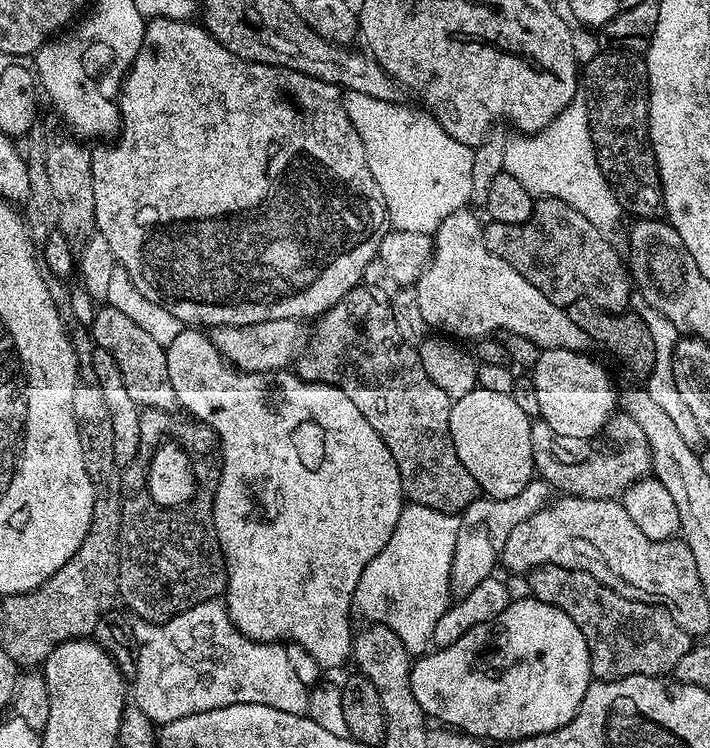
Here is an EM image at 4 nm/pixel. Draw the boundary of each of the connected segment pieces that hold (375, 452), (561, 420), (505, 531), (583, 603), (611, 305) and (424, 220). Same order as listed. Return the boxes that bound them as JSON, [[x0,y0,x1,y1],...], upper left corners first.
[[164,326,406,669],[530,348,618,440],[450,478,553,597],[527,564,694,680],[484,198,634,312],[346,92,473,234]]

